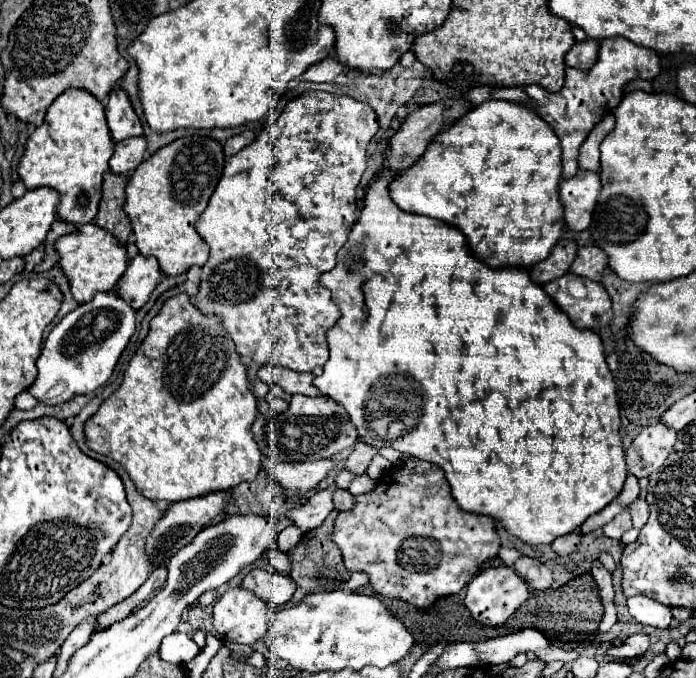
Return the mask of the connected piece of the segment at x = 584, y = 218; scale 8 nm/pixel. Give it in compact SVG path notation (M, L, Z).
M578 170L576 176L560 182L560 198L564 200L564 220L572 230L580 232L590 226L598 194L600 174L592 170Z

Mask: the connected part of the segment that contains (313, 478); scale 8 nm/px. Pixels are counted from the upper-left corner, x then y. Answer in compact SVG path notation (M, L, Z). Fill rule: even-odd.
M264 458L264 470L274 484L282 484L288 490L288 496L302 496L316 488L334 468L336 462L332 458L316 462L270 462Z

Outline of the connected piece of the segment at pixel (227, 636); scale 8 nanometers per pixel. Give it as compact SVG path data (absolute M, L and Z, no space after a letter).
M242 586L226 590L212 610L214 628L224 642L254 644L268 630L270 606Z

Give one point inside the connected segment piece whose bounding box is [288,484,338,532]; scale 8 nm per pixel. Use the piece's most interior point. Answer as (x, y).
(313, 512)

